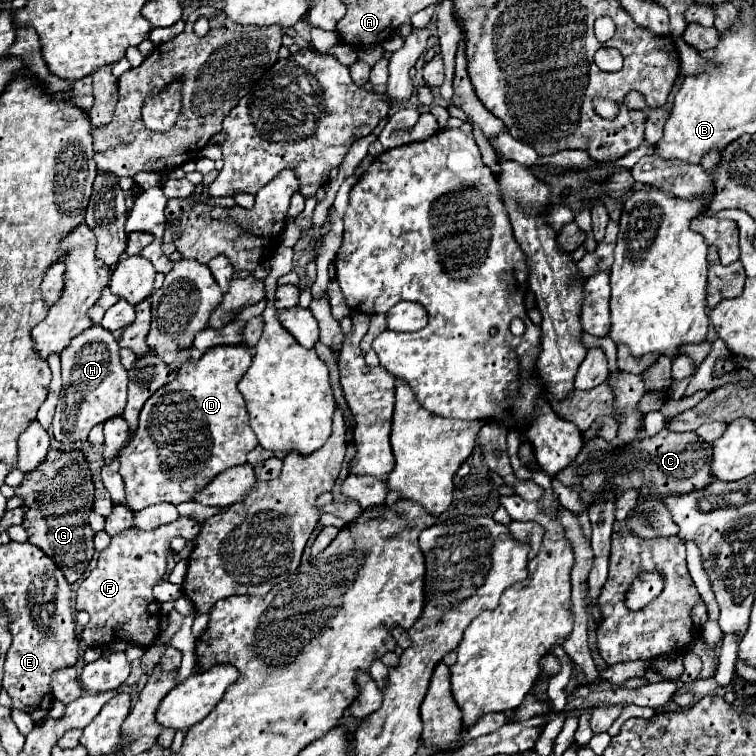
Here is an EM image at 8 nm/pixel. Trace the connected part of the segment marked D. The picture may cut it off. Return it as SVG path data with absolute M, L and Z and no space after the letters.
M244 343L212 347L200 359L186 361L176 377L146 401L140 411L138 431L120 451L120 475L126 485L126 503L132 511L140 511L162 501L174 505L194 501L194 495L202 491L218 473L246 463L246 455L258 445L258 439L250 427L246 403L244 397L240 397L236 383L244 375L250 361L252 353Z

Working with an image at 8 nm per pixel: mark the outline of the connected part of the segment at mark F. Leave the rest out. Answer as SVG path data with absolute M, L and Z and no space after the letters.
M180 517L174 523L160 525L152 531L130 529L112 537L110 547L98 555L96 567L82 581L76 595L76 609L90 615L88 625L80 633L86 647L102 647L114 641L126 641L140 649L148 649L160 635L160 605L152 595L156 583L164 579L166 561L172 553L170 541L174 537L194 539L202 523Z

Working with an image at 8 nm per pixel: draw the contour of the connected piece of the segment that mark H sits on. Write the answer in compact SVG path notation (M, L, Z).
M92 325L72 337L62 351L62 391L52 423L52 433L60 443L68 445L86 439L96 423L122 413L126 405L128 375L120 363L118 349L120 347L108 329Z

